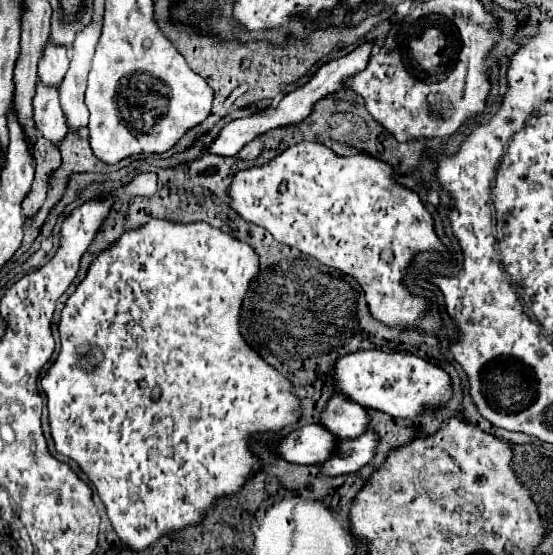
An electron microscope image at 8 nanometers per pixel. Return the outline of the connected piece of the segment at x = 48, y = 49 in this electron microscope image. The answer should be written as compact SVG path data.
M48 39L44 43L42 57L38 61L40 81L46 81L46 85L58 87L58 81L62 81L66 69L68 69L68 51L66 51L66 47L56 45L52 39Z

